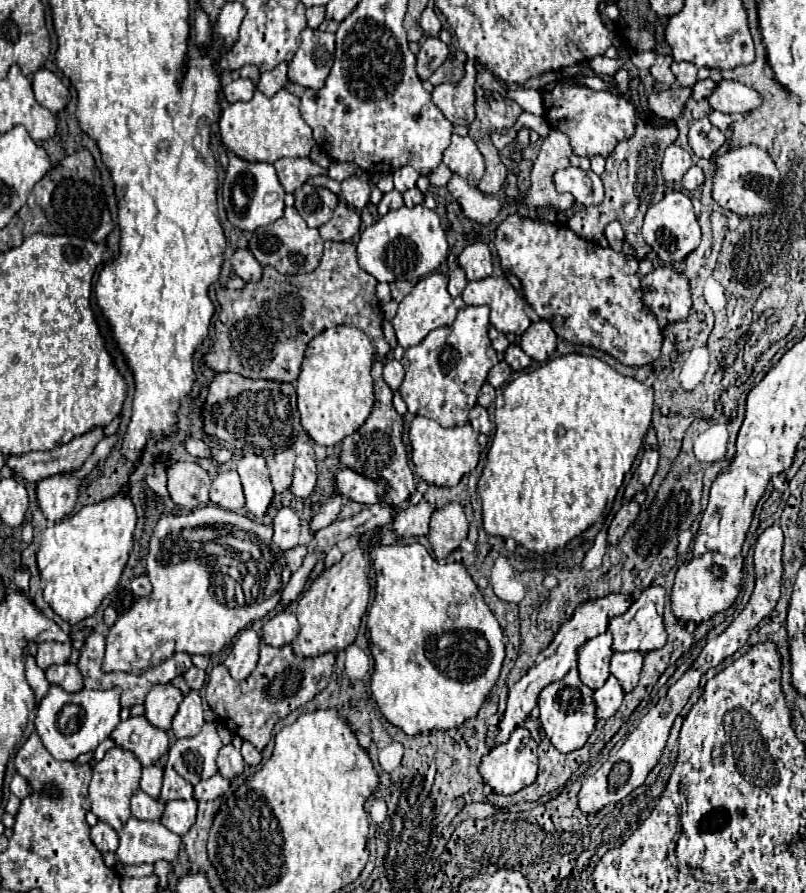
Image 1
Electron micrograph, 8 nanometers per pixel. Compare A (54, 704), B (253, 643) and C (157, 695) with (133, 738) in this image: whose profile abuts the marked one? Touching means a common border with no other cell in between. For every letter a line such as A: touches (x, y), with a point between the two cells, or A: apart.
A: touches (113, 729)
B: apart
C: touches (153, 725)

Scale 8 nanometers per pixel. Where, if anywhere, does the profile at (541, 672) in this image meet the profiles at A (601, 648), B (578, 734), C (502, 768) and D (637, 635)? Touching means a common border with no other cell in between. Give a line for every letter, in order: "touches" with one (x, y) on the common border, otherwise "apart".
A: touches (584, 643)
B: touches (553, 681)
C: touches (508, 738)
D: touches (619, 615)

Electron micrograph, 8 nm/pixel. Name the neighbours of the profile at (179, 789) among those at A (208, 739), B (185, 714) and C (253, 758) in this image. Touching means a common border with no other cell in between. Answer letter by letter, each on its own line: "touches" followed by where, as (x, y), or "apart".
A: touches (180, 775)
B: apart
C: apart

